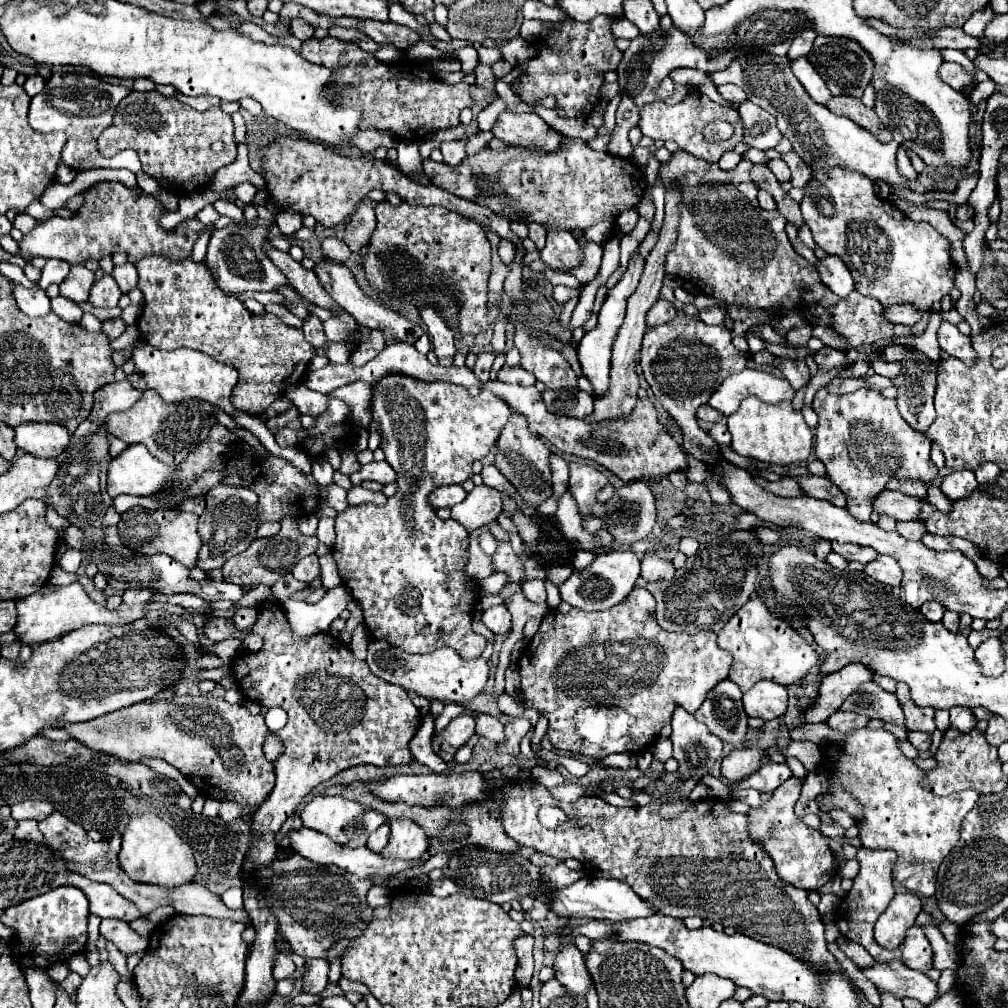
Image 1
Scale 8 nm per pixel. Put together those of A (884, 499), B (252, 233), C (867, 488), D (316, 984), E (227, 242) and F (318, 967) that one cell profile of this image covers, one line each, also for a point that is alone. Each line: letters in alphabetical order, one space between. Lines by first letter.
A
B E
C
D F

